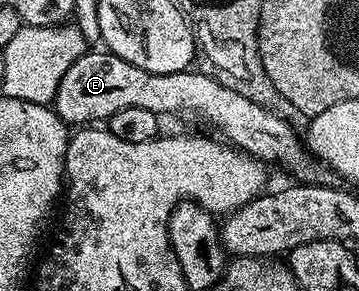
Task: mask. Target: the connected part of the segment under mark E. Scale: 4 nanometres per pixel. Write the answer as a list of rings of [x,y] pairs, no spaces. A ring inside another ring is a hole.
[[[98,50],[84,51],[80,59],[69,65],[69,73],[65,73],[61,81],[53,110],[64,123],[95,125],[111,119],[113,113],[121,109],[149,109],[160,117],[196,115],[212,123],[228,144],[246,151],[264,164],[280,163],[289,174],[296,175],[294,178],[298,182],[316,183],[322,187],[336,186],[335,172],[312,154],[300,132],[298,135],[285,120],[278,119],[269,108],[254,103],[249,96],[207,75],[198,75],[195,69],[151,75],[145,69],[117,57],[112,51]]]

